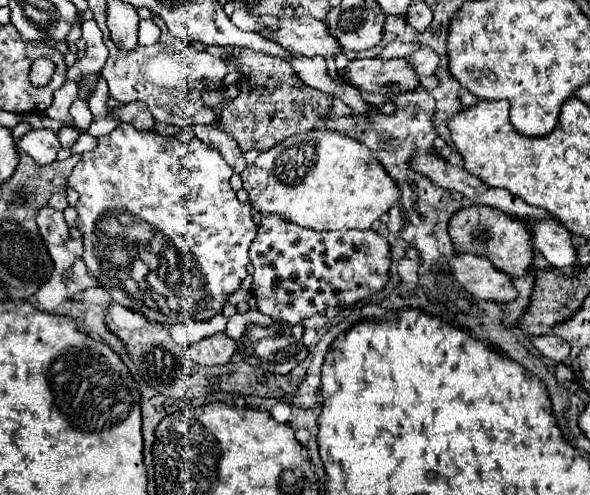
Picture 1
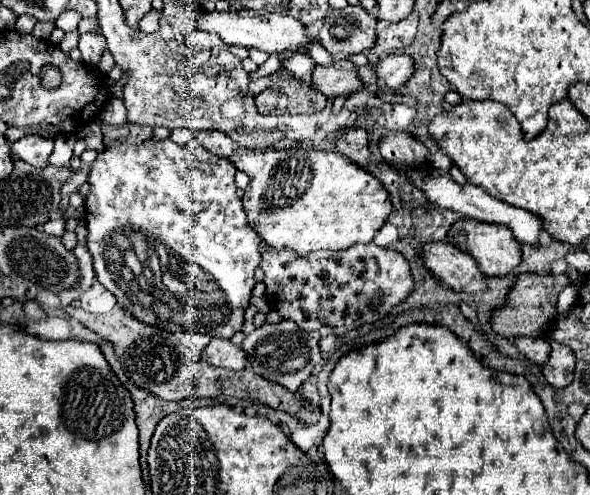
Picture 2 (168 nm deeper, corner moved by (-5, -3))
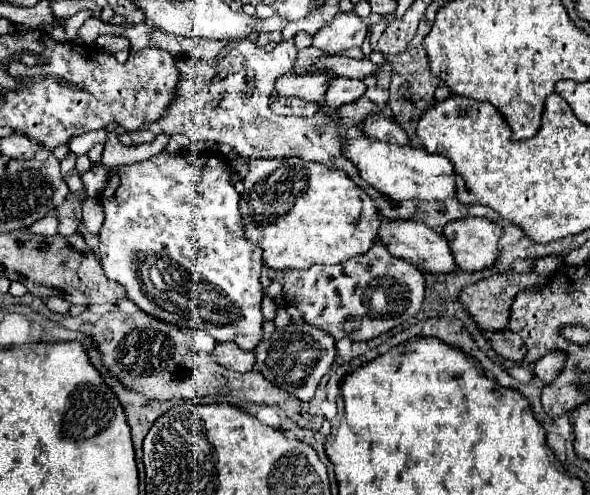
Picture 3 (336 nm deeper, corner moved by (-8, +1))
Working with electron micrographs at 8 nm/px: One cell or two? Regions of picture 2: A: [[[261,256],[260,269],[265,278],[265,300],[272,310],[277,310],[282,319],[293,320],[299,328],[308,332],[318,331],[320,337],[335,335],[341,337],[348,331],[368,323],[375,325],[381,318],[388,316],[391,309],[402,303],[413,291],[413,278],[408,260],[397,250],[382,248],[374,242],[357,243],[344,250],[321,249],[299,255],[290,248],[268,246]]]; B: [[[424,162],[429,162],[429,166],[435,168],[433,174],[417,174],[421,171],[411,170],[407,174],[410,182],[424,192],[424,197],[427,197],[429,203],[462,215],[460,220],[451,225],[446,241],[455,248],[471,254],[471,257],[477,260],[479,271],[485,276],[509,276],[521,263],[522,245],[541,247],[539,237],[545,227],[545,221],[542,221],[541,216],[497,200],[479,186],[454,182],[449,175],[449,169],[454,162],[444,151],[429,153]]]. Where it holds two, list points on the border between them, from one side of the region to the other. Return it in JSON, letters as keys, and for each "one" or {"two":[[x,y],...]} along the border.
{"A":"one","B":{"two":[[462,217],[473,217],[480,221],[504,224],[522,244]]}}

